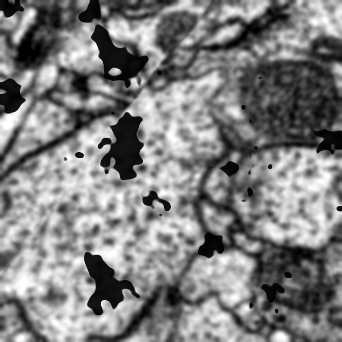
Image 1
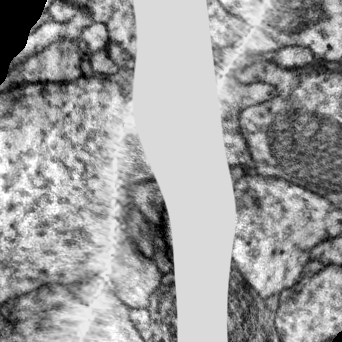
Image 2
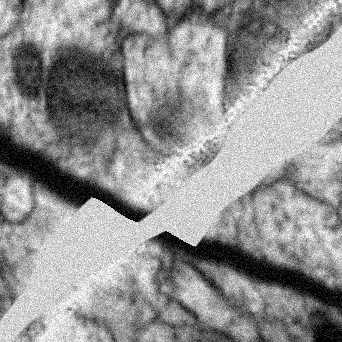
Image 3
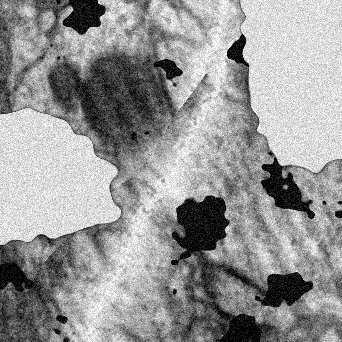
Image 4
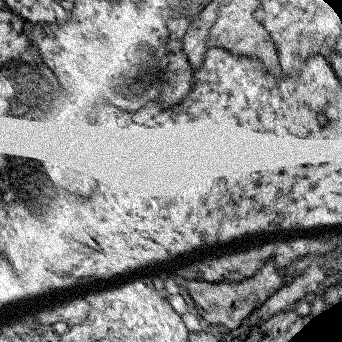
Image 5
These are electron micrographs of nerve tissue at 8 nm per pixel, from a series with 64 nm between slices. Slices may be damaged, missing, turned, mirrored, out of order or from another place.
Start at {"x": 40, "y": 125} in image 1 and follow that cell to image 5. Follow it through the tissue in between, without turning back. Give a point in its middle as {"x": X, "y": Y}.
{"x": 226, "y": 303}

